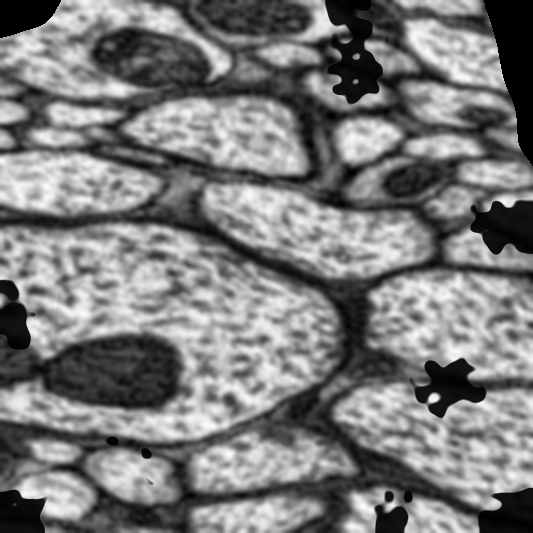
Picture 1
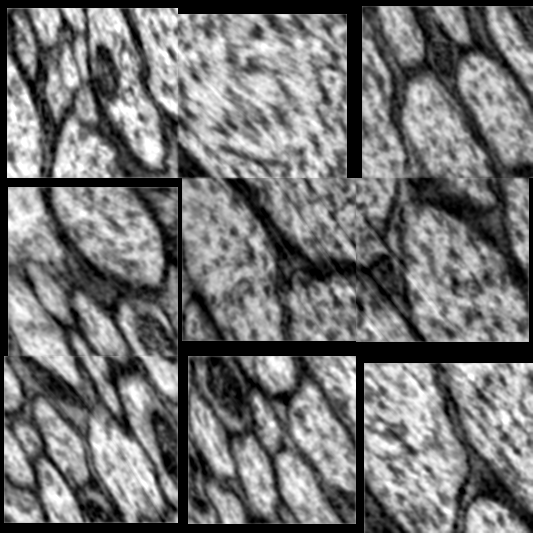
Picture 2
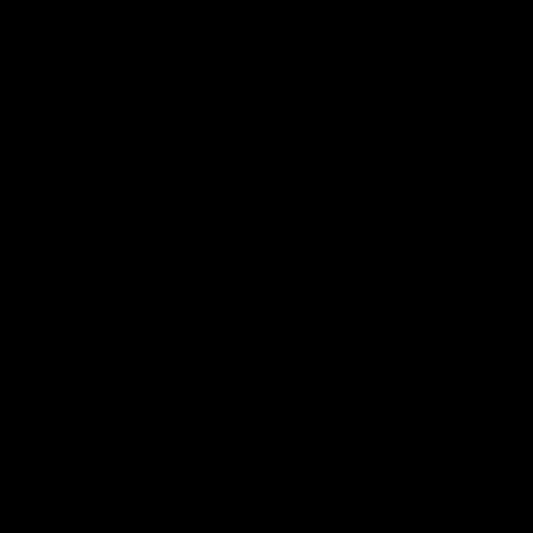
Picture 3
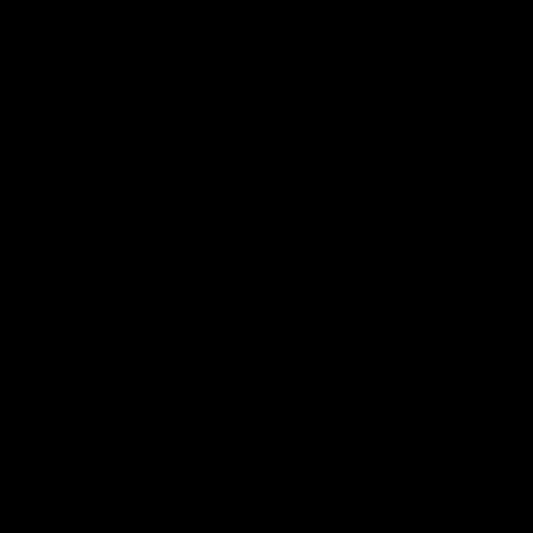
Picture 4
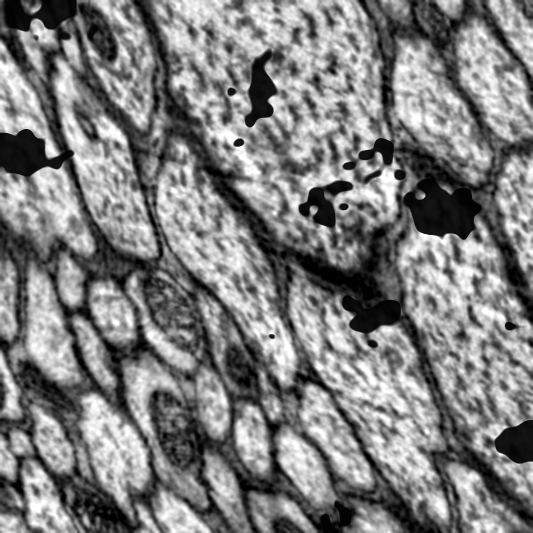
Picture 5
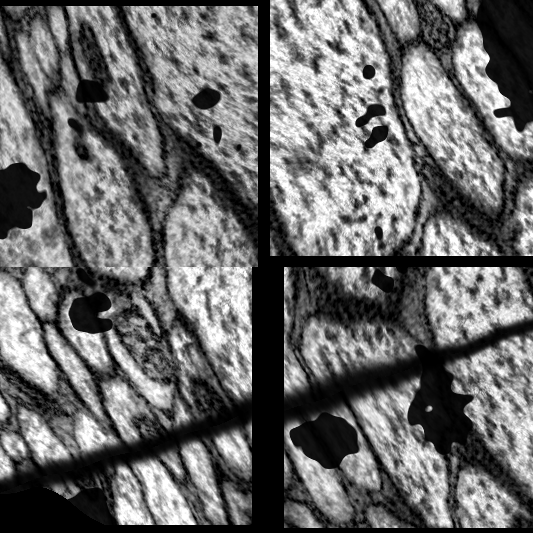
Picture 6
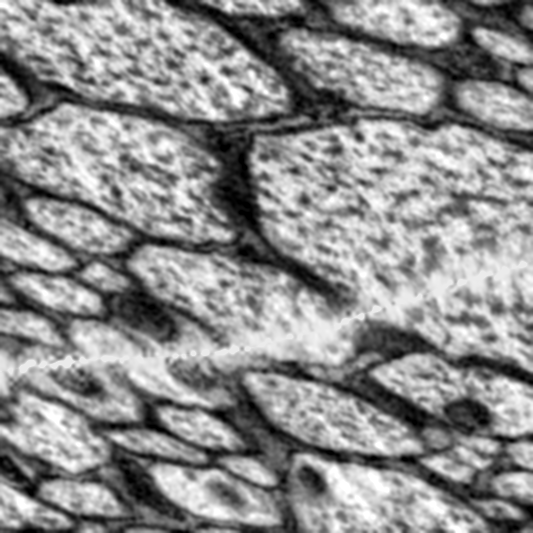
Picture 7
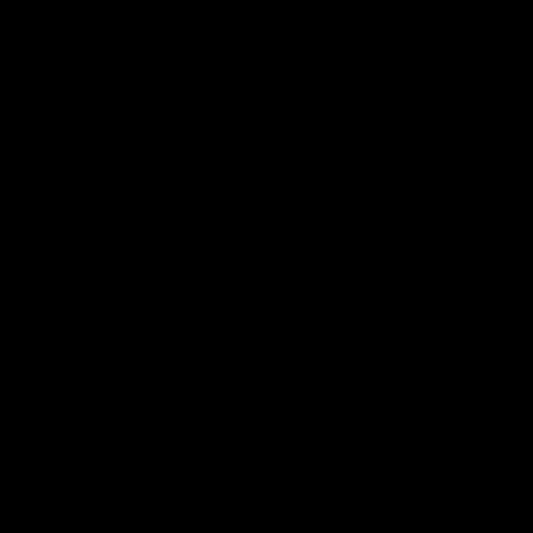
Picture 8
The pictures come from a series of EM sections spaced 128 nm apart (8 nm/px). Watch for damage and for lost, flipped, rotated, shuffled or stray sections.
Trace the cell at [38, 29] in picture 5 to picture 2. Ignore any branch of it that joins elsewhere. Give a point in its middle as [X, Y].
[67, 62]

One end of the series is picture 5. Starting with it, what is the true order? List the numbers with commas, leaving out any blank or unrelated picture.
5, 6, 2, 7, 1

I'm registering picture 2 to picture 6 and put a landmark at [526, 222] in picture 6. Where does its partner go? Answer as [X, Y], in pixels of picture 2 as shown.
[510, 199]

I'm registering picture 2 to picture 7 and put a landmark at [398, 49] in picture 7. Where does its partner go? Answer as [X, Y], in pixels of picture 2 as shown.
[465, 123]

